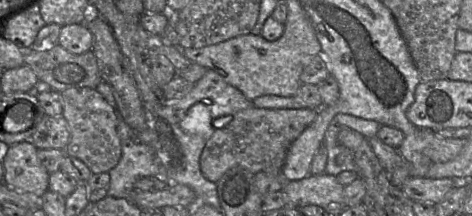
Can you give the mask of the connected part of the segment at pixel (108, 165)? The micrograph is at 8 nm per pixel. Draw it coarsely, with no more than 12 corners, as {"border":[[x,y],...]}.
{"border":[[94,88],[60,92],[67,156],[92,172],[120,161],[117,110]]}

